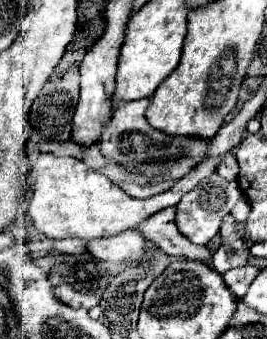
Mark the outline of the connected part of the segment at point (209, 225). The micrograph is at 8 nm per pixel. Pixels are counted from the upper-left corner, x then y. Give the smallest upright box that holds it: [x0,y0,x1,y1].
[175,173,243,245]

